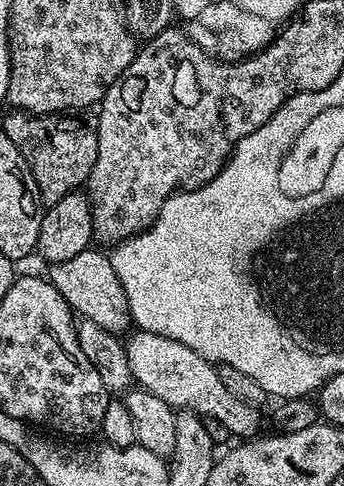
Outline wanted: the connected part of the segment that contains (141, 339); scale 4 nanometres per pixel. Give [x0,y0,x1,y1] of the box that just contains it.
[124,331,262,438]

